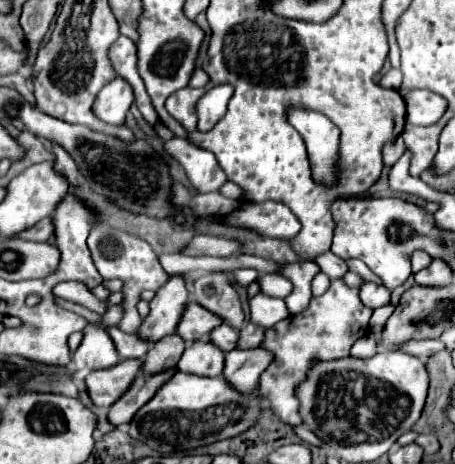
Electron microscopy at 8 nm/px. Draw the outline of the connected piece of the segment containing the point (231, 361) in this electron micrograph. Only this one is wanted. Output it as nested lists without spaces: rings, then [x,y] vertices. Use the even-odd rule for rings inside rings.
[[[264,348],[232,350],[224,360],[224,380],[240,394],[252,394],[258,388],[260,374],[272,362],[272,354]]]

